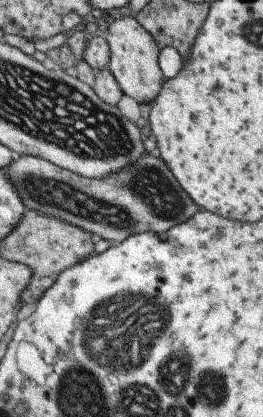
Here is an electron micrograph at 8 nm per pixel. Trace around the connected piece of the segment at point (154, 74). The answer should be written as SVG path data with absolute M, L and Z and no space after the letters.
M133 16L115 20L103 35L110 49L107 68L117 81L121 91L125 95L133 97L139 104L152 104L159 97L165 80L161 67L159 67L160 48L154 37L144 27L141 27L137 18Z

